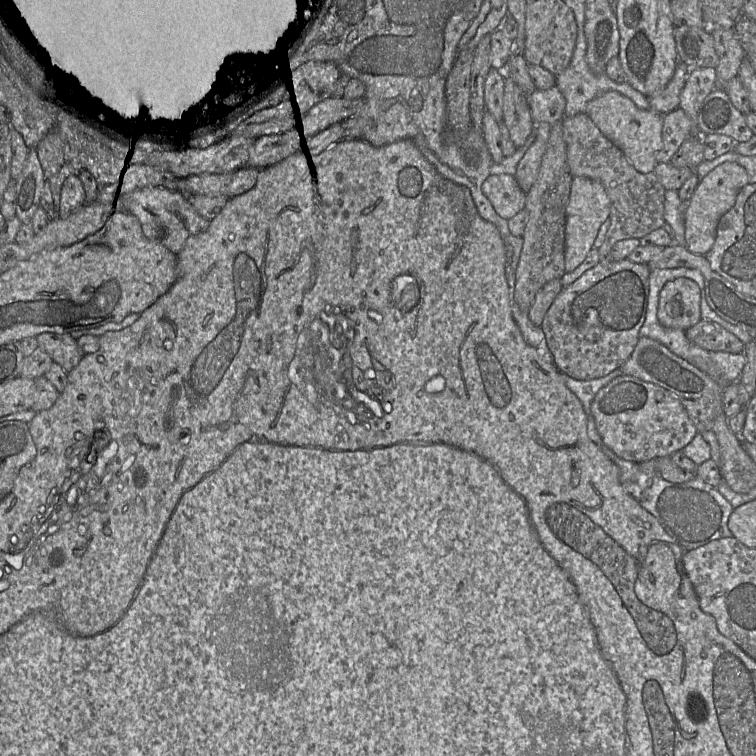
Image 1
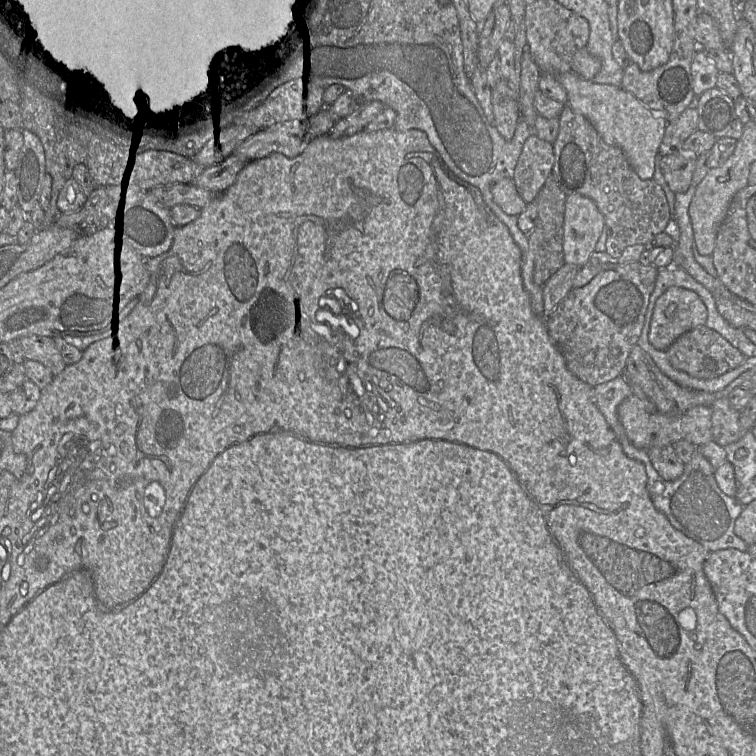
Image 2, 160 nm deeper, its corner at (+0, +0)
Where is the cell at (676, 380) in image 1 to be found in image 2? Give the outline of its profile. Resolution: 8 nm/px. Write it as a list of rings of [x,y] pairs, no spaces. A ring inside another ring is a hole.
[[[727,397],[716,400],[711,409],[713,441],[723,448],[738,441],[748,431],[741,427],[740,411],[731,406]]]

